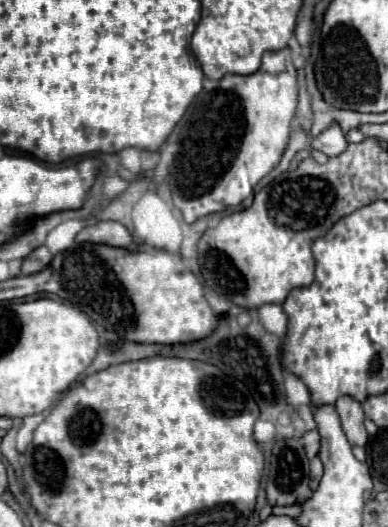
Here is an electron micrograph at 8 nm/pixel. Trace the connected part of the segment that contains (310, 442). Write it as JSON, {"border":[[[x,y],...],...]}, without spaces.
{"border":[[[309,431],[303,435],[303,443],[305,443],[305,451],[307,451],[307,457],[313,459],[317,453],[319,453],[319,433],[317,431]]]}

